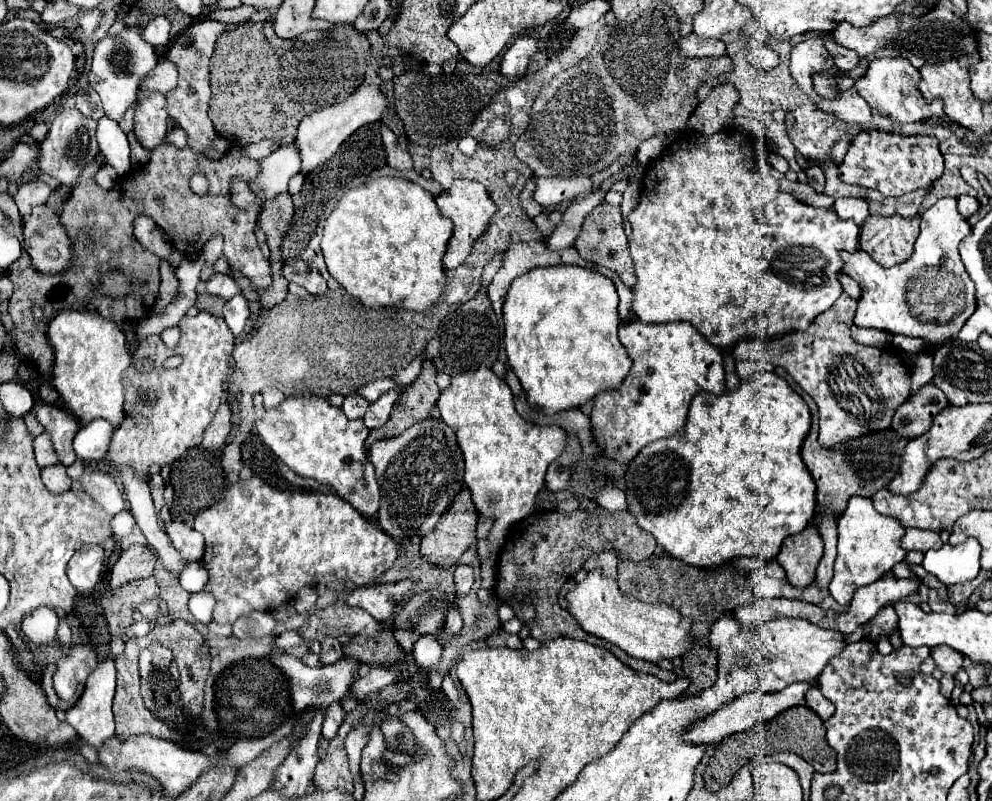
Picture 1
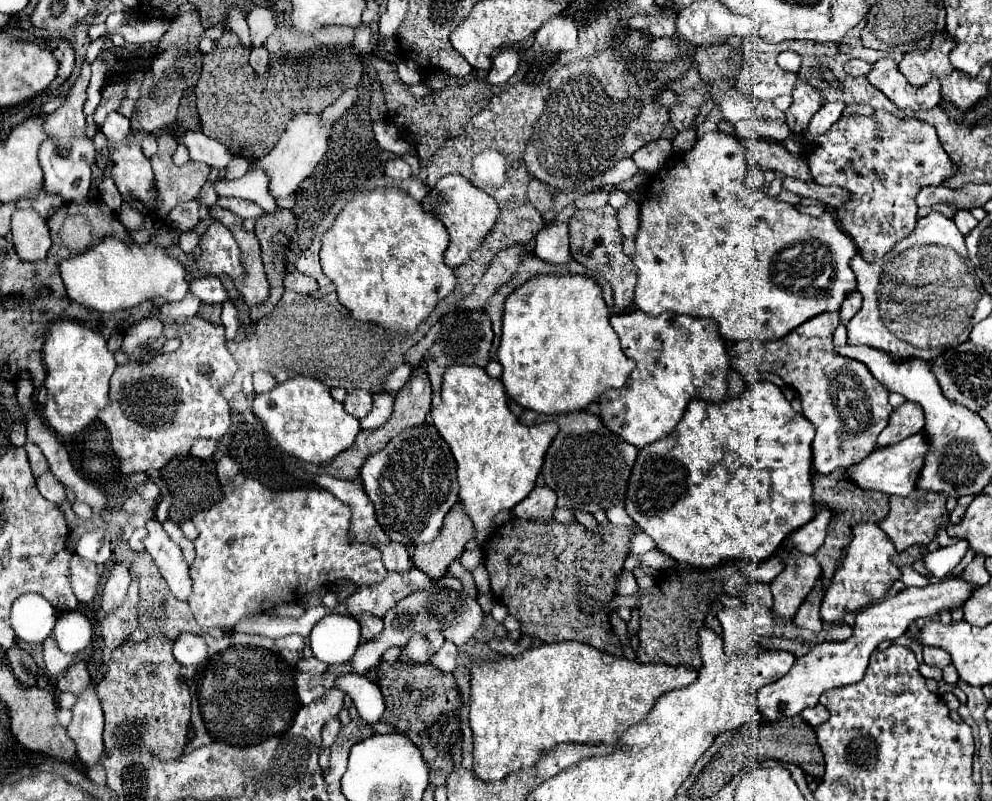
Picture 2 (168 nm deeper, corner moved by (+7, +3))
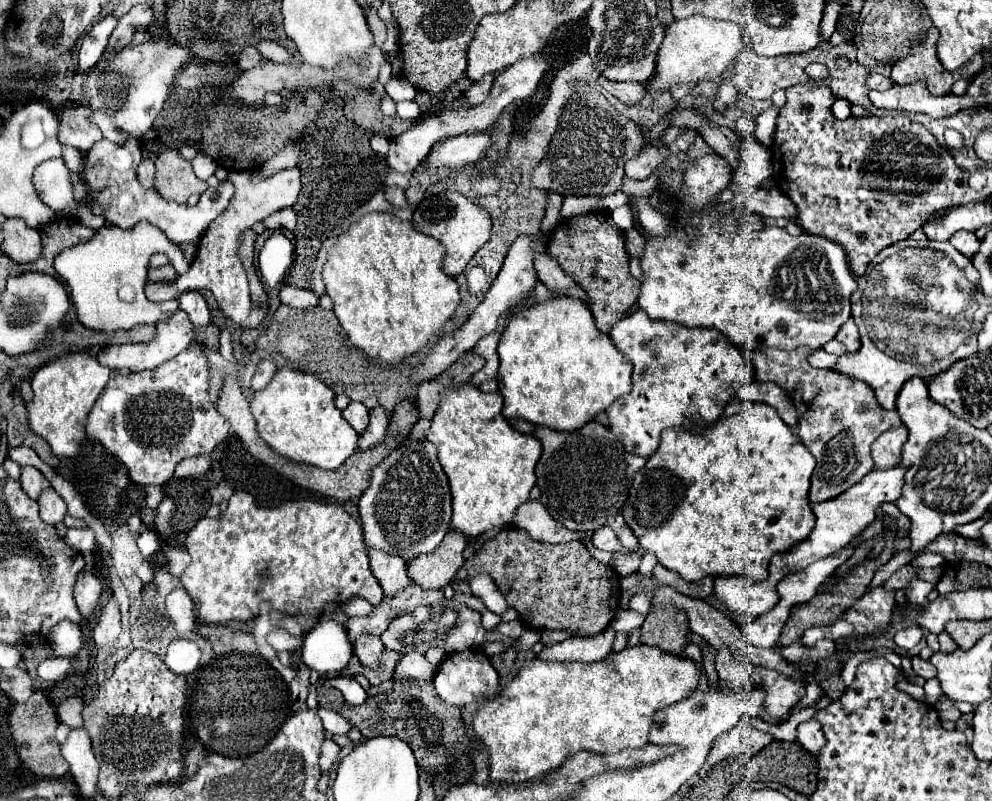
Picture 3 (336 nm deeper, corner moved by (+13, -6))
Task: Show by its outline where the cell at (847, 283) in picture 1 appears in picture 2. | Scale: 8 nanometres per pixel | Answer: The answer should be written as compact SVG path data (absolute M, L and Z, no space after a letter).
M855 289L855 291L851 291L851 295L847 295L847 299L843 301L843 307L839 309L841 323L847 325L847 323L851 321L851 317L859 311L859 307L861 307L861 295L859 295L859 291Z

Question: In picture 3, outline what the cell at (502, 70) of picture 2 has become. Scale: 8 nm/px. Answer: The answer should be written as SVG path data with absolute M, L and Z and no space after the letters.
M489 74L489 76L483 76L479 82L473 82L471 84L471 88L465 92L465 100L471 104L471 106L475 106L475 104L481 104L487 96L489 96L489 92L491 92L491 86L493 86L493 74Z

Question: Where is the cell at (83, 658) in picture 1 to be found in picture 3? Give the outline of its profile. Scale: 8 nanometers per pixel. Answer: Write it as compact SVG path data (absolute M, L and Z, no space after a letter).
M67 698L59 704L57 716L63 724L67 724L69 728L79 728L83 726L83 718L81 718L81 710L83 710L83 702L81 698Z

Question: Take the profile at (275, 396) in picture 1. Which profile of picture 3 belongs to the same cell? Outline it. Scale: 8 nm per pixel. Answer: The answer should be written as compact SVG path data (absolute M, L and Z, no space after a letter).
M263 358L263 360L259 362L255 374L253 374L253 382L251 382L253 390L261 390L261 388L265 388L265 384L269 384L269 380L273 378L275 372L277 372L277 366L275 366L273 358Z

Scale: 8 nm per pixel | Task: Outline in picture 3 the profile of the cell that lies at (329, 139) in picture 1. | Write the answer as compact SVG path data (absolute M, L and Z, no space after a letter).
M289 168L279 174L273 174L271 178L255 178L251 180L251 172L231 172L229 178L235 184L235 196L231 198L229 206L209 224L205 236L199 240L197 248L197 258L193 260L191 268L177 276L173 282L167 284L155 284L149 282L145 286L147 298L153 302L163 302L177 298L179 294L187 290L209 290L213 292L221 312L235 322L241 328L247 328L247 318L251 312L251 298L249 298L249 286L247 286L247 274L243 264L239 262L239 246L241 246L241 236L245 230L249 230L255 222L263 222L267 216L271 216L277 210L289 208L297 202L299 190L301 190L301 172L299 168Z

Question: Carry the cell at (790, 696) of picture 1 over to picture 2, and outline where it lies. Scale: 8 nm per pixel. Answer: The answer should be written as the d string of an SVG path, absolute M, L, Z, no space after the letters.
M955 577L949 581L941 581L927 587L907 587L899 591L893 597L885 597L879 603L873 603L857 613L857 621L853 625L853 635L841 643L821 643L809 651L809 655L799 657L793 665L793 669L781 677L779 681L765 685L757 691L757 707L763 715L763 719L773 721L781 715L793 717L799 715L801 709L817 705L819 697L827 689L845 687L859 683L867 671L867 663L871 653L877 649L881 641L893 641L901 637L911 623L915 623L917 617L933 617L941 609L953 609L957 605L963 605L973 593L973 585Z

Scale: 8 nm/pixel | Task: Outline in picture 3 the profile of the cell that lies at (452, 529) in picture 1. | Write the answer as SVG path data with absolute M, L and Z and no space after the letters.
M455 530L445 534L445 540L431 554L415 558L407 566L409 578L421 588L439 590L447 586L457 570L463 566L463 548L467 546L467 538Z

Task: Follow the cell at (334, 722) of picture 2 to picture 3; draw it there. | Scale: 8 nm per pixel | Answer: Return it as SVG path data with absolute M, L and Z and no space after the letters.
M325 740L323 748L321 748L321 770L323 772L331 772L335 768L335 764L339 762L337 760L337 754L339 754L339 746L333 742L333 740Z

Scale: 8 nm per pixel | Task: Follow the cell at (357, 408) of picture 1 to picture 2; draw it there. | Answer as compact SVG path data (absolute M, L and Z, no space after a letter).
M355 389L355 391L347 393L347 397L343 401L343 407L349 415L353 415L357 419L363 419L371 411L371 393L361 391L361 389Z

